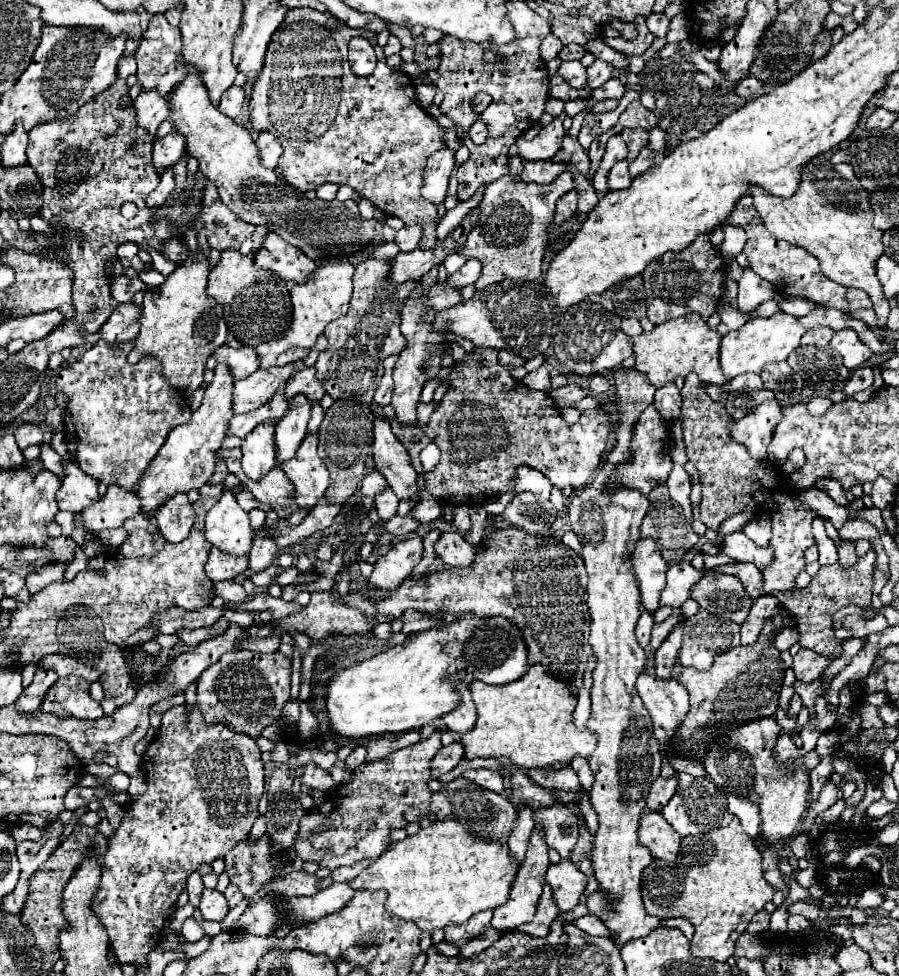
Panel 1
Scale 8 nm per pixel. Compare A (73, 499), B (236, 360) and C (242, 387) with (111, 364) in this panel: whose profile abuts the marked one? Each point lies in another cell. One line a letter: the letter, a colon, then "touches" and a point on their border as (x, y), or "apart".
A: touches (83, 471)
B: apart
C: apart

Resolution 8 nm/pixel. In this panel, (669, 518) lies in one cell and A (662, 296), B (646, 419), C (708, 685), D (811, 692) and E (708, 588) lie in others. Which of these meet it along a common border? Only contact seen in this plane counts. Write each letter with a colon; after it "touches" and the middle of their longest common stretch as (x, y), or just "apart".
A: apart
B: touches (654, 486)
C: apart
D: apart
E: apart

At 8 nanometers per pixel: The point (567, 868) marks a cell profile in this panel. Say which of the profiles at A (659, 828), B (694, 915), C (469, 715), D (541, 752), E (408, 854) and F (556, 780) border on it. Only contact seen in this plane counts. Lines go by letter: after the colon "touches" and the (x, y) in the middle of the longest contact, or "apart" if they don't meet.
A: apart
B: apart
C: apart
D: apart
E: apart
F: apart

